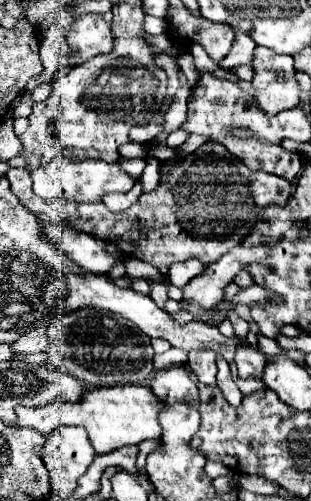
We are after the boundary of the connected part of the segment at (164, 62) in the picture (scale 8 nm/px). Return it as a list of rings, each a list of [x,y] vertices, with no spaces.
[[[159,54],[155,56],[155,64],[167,72],[167,78],[169,78],[169,94],[167,96],[173,96],[175,90],[181,86],[179,84],[179,66],[177,66],[177,60],[173,56],[167,56],[167,54]]]

